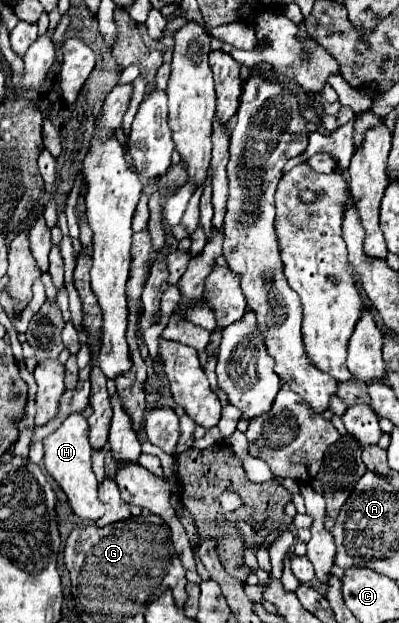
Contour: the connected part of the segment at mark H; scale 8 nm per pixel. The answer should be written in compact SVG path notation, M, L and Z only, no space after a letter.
M80 412L69 415L57 430L44 439L44 465L46 471L60 483L60 487L68 495L72 511L78 517L96 521L104 515L104 503L98 499L98 479L92 471L89 425Z

